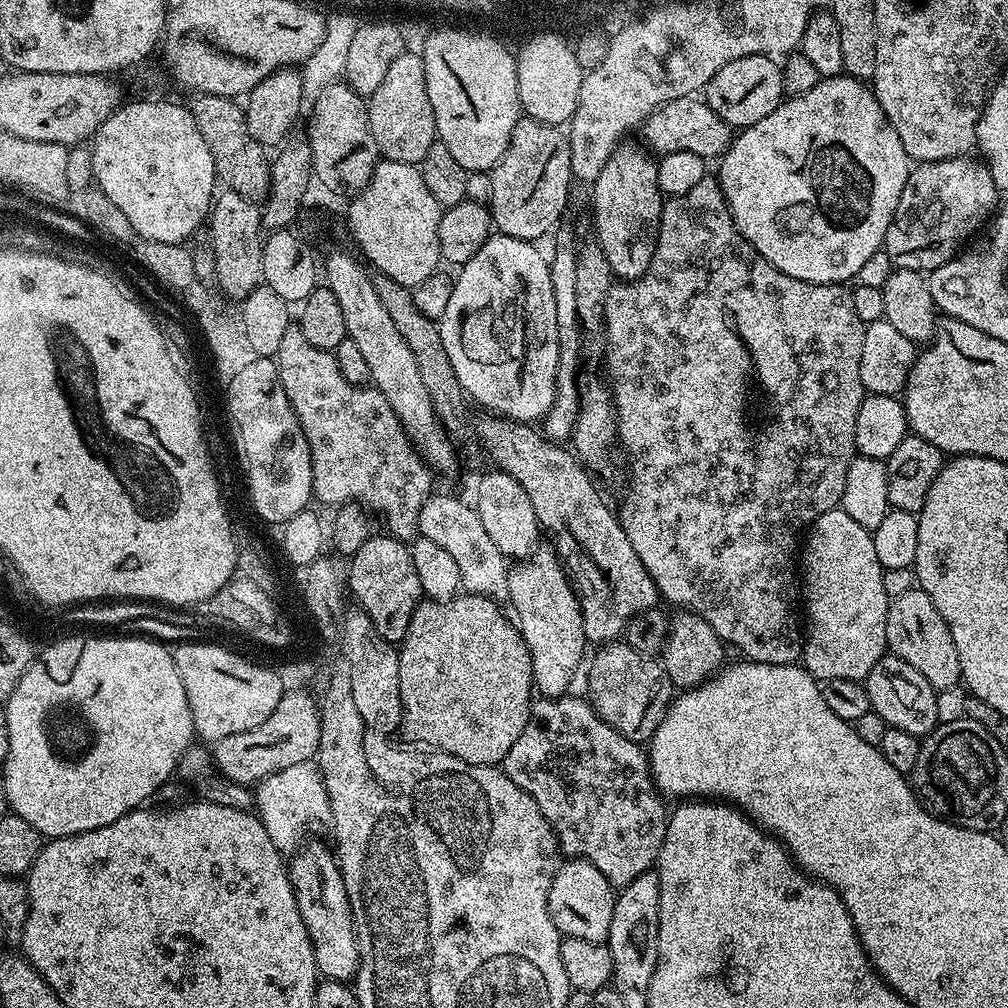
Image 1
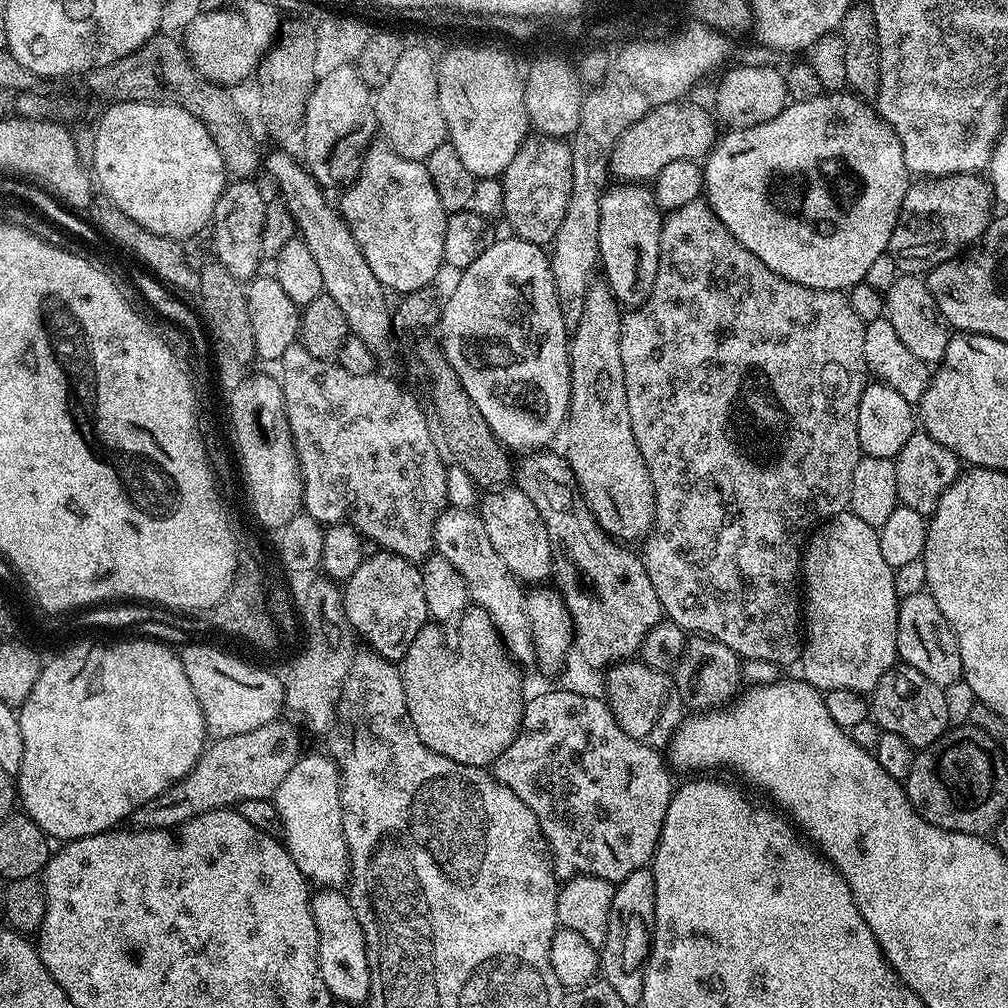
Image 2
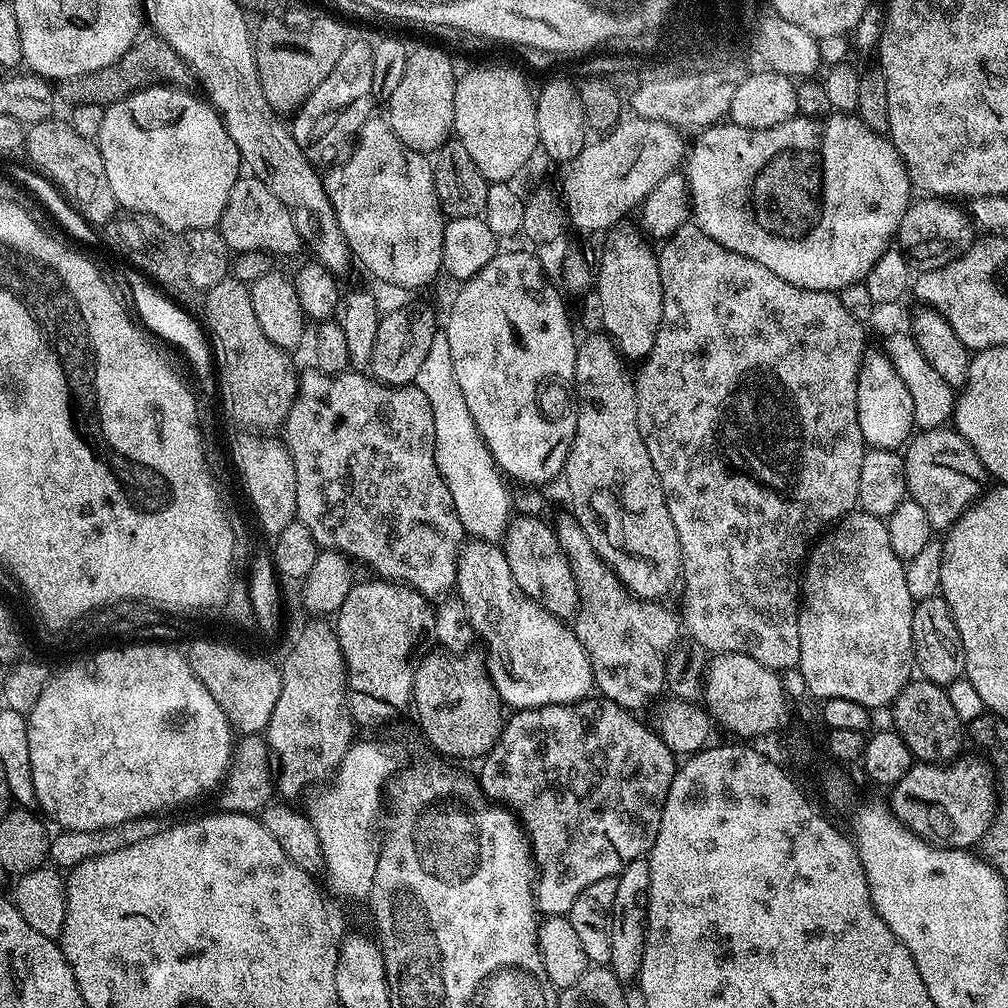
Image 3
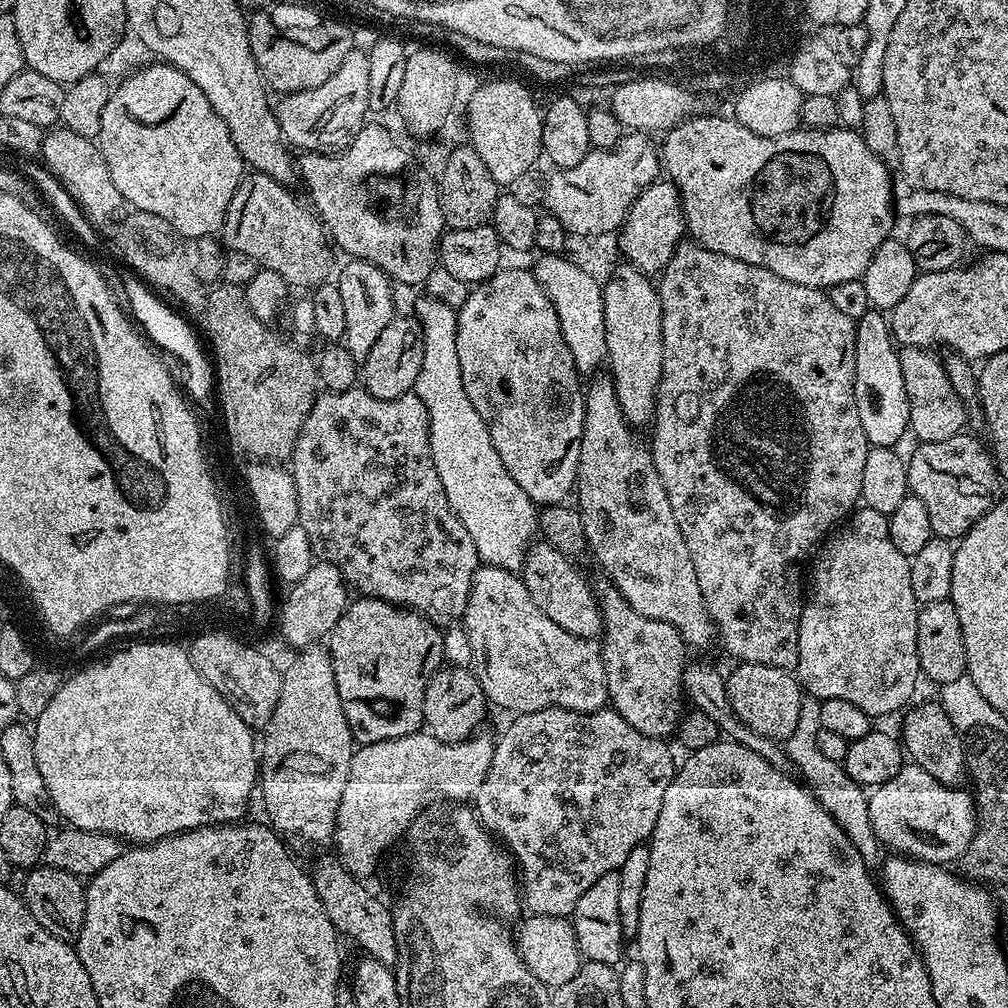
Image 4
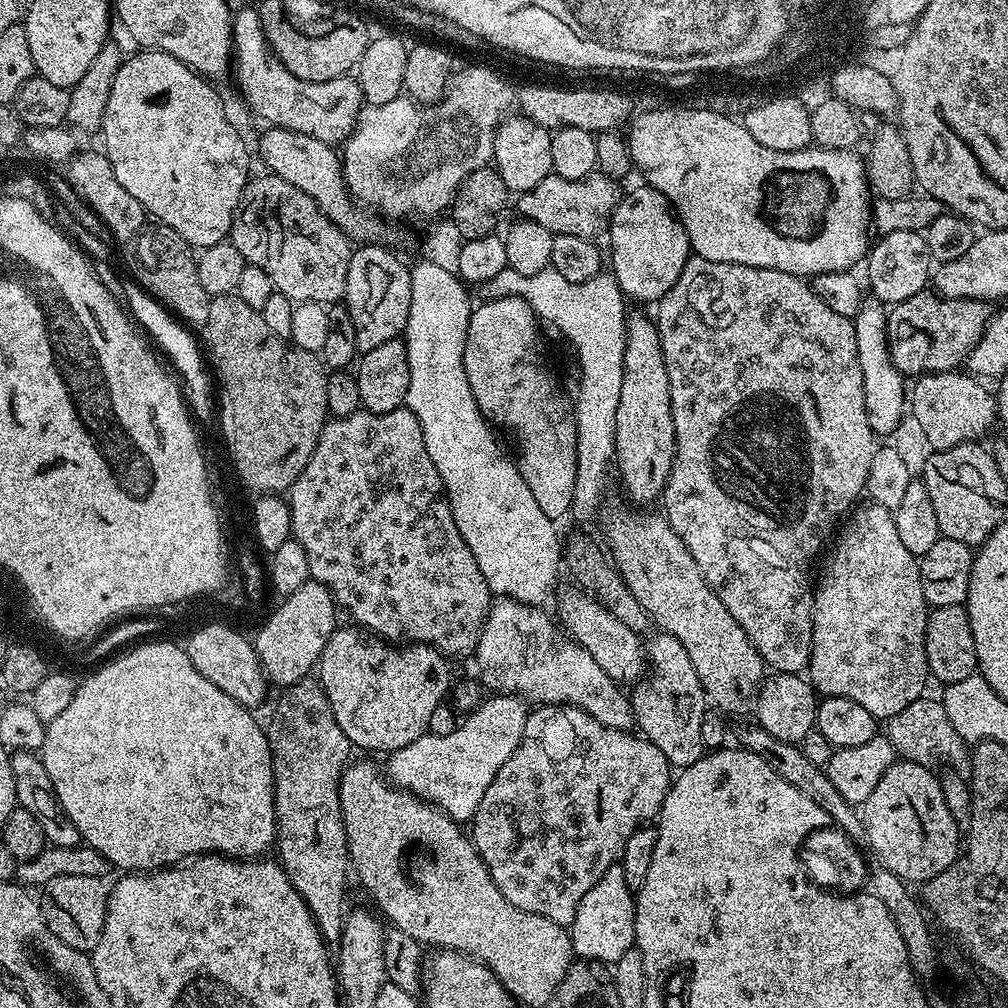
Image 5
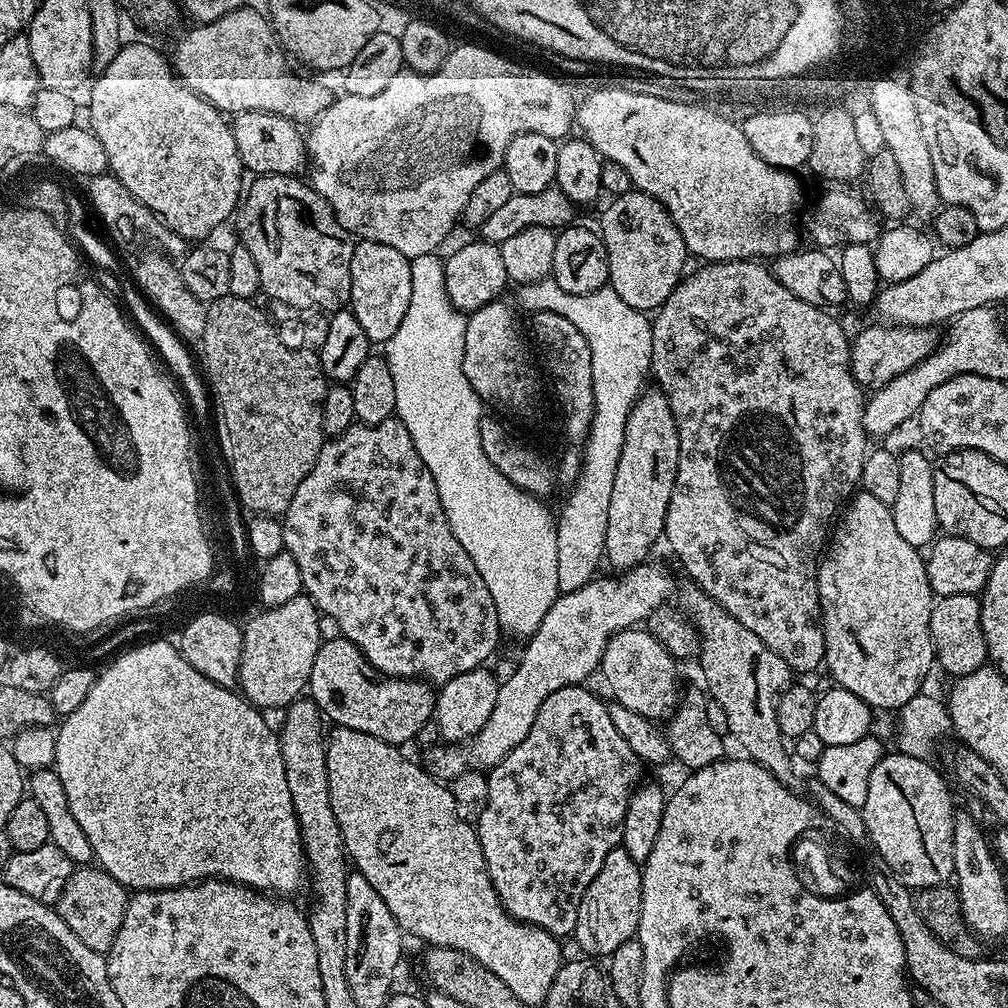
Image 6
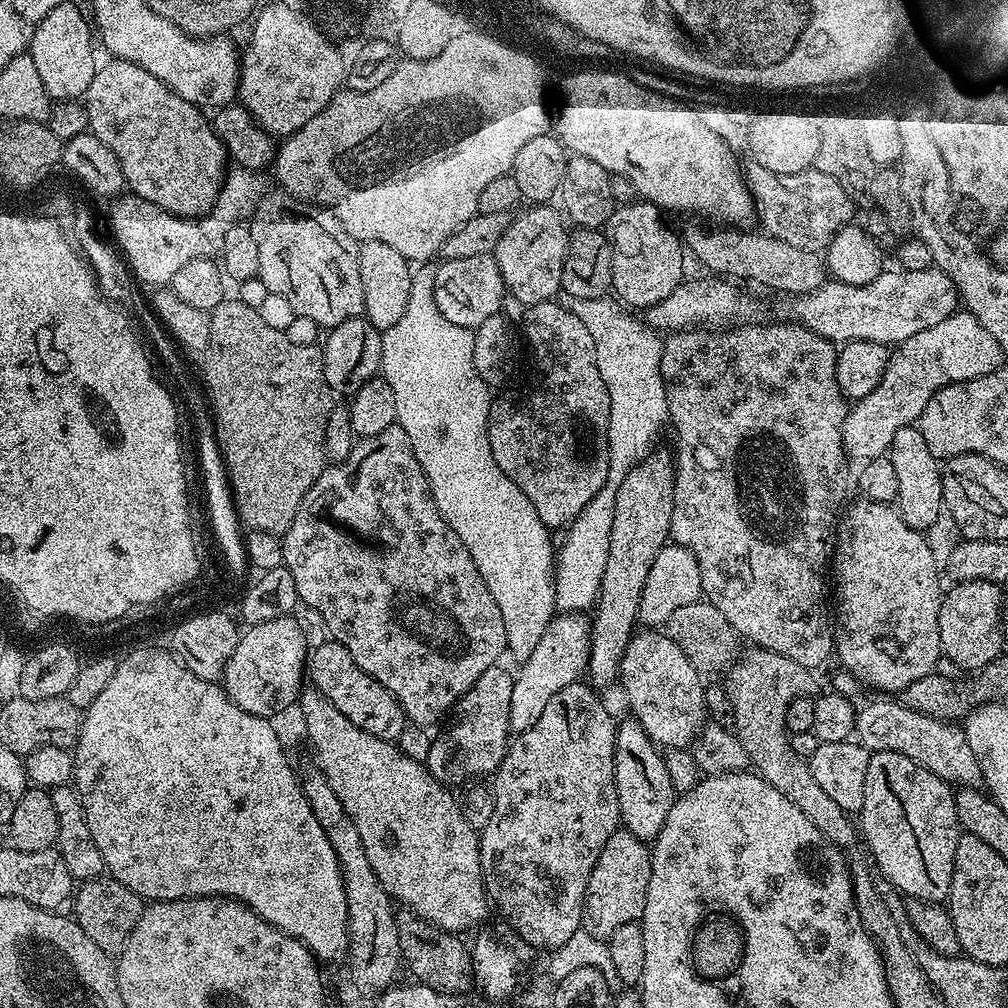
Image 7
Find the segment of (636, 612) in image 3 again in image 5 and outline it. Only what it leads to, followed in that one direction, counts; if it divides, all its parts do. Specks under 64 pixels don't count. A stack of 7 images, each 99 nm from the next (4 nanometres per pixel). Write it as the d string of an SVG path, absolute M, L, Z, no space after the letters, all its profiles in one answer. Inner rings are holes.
M665 632L647 641L646 664L650 671L630 692L635 727L639 735L666 754L673 769L690 766L706 751L702 742L706 697L698 670L694 670L694 662L690 662L690 654L686 654L682 642Z

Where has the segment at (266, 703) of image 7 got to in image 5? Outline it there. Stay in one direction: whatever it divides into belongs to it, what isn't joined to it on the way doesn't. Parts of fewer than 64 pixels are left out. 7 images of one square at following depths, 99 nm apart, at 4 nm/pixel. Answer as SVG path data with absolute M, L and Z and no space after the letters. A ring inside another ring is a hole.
M311 578L279 603L269 614L268 621L257 630L256 637L254 634L254 643L260 665L269 681L273 685L291 686L305 679L311 673L308 671L319 665L328 636L338 627L338 605L332 599L331 590Z

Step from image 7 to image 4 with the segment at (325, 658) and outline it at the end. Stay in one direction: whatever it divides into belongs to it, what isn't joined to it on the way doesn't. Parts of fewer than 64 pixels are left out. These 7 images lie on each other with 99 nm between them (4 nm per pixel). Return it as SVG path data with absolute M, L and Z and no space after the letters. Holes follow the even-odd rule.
M366 596L363 598L356 598L349 603L347 610L344 611L344 616L338 618L338 622L334 622L334 626L329 630L326 637L326 651L328 657L332 660L334 666L334 682L338 686L338 694L346 702L352 702L352 700L377 700L380 704L389 704L392 708L352 708L352 706L345 707L344 713L348 719L348 725L352 728L353 737L357 741L364 744L373 744L374 742L382 742L383 740L393 740L399 736L405 736L411 732L421 731L424 723L424 695L426 694L426 686L428 685L428 679L435 672L440 671L442 665L445 663L443 652L443 640L444 632L441 631L437 625L429 622L424 616L421 616L419 612L414 612L410 608L403 607L398 604L392 604L389 600L376 600L372 596Z

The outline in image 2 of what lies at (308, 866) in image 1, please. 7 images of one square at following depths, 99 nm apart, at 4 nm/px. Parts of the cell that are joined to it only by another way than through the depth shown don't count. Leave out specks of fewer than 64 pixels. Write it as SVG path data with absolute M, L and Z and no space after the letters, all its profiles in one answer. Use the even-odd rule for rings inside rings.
M320 890L313 895L312 913L318 926L320 973L322 982L326 982L326 990L330 990L333 1001L363 1005L372 994L370 962L366 938L362 934L362 926L358 926L358 914L354 914L352 901L343 891Z

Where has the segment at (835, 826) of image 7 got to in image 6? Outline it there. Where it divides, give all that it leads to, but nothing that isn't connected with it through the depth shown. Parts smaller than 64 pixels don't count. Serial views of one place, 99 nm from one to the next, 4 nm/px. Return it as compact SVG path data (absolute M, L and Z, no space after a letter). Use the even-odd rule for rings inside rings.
M688 586L678 604L700 636L698 661L704 671L704 680L708 683L706 692L718 702L718 706L722 706L728 723L728 736L744 747L743 755L747 759L770 770L778 782L795 789L797 765L776 717L780 693L793 683L792 669L782 662L782 658L778 658L778 654L774 654L774 650L770 650L770 646L766 646L766 642L762 642L762 638L750 634L750 630L746 630L738 618L730 615L701 588Z

